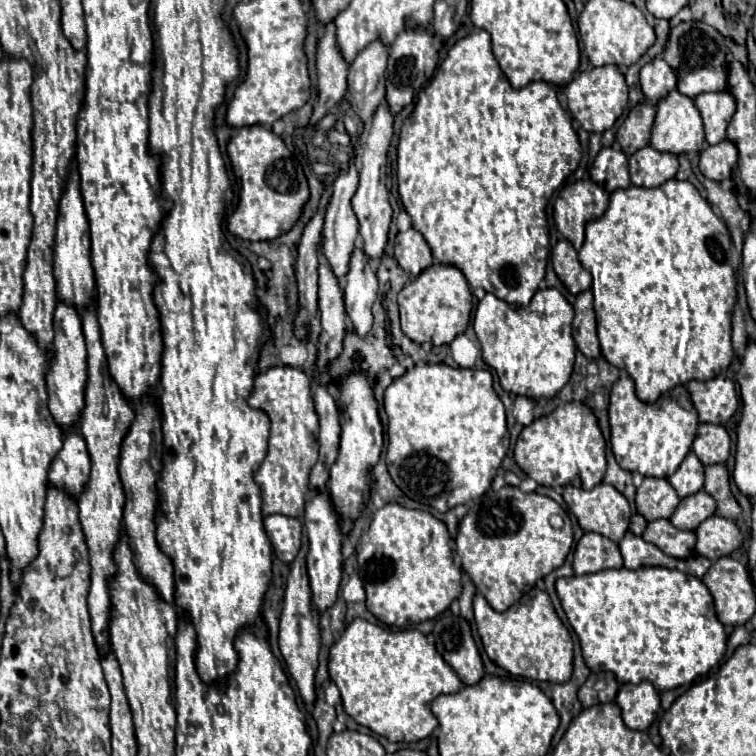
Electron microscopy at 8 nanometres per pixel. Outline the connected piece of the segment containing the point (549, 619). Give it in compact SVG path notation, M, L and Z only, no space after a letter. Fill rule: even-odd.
M531 588L523 596L523 600L519 600L507 612L495 612L481 594L475 594L473 610L483 648L499 668L507 670L514 678L527 678L537 682L545 680L559 684L571 678L573 642L567 628L557 618L549 596L543 590Z

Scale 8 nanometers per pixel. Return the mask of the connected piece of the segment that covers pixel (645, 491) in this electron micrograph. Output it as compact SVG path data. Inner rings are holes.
M645 478L643 484L637 488L635 506L647 522L671 518L677 504L679 496L665 478Z

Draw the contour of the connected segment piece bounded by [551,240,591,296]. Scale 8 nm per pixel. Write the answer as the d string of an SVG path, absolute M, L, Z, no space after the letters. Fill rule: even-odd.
M563 240L551 250L551 262L553 268L563 282L563 286L569 290L569 294L577 296L591 288L591 274L579 264L575 248Z

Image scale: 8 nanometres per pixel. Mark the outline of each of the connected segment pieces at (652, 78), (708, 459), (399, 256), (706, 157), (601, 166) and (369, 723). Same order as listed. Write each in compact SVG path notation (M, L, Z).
M655 58L641 68L641 90L649 104L657 106L671 90L675 90L677 76L663 58Z
M699 424L697 438L693 442L693 452L697 454L703 466L725 464L725 460L729 458L729 450L731 450L731 440L723 426Z
M409 228L407 232L397 234L395 260L407 274L419 276L425 268L429 268L433 264L433 254L431 254L425 238L417 230Z
M723 140L715 146L707 146L701 150L699 170L705 178L721 182L731 176L731 168L737 162L737 148L733 142Z
M611 146L611 148L601 148L597 154L593 168L591 168L591 180L595 184L601 184L607 192L615 192L619 188L629 188L629 170L627 170L627 158L625 154Z
M355 618L331 646L329 676L341 692L345 712L357 724L385 736L389 742L417 742L431 736L437 728L437 720L431 714L431 702L441 694L457 694L463 686L453 668L437 654L435 646L429 644L419 630L389 630L363 618Z

